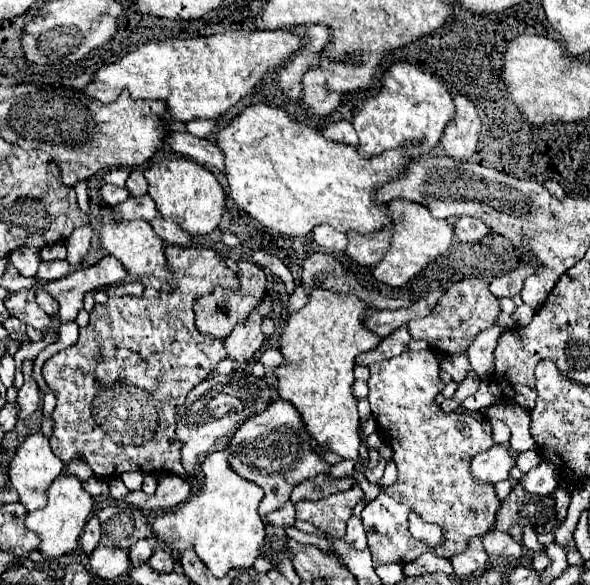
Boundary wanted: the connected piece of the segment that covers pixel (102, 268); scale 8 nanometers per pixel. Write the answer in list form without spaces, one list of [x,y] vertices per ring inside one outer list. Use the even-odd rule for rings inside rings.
[[[105,256],[101,262],[75,270],[67,274],[65,278],[45,282],[41,286],[33,286],[31,292],[51,292],[51,296],[59,302],[59,318],[61,322],[75,320],[77,312],[83,308],[83,296],[85,292],[95,292],[99,288],[115,286],[125,282],[127,270],[115,256]]]

